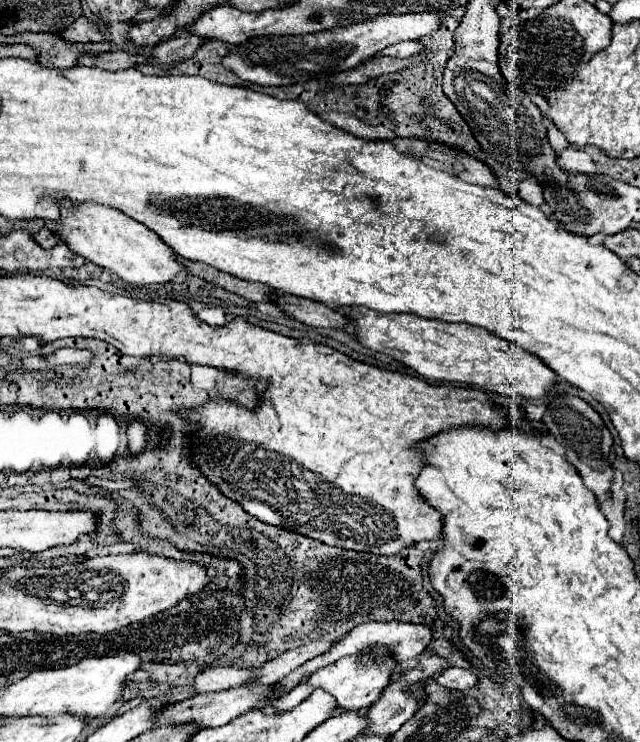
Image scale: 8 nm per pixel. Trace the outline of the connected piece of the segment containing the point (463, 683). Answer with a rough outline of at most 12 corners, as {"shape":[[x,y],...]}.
{"shape":[[444,669],[436,681],[448,689],[468,691],[478,685],[472,671]]}

